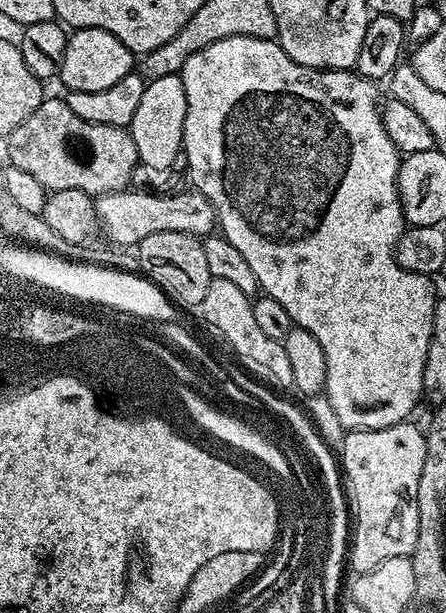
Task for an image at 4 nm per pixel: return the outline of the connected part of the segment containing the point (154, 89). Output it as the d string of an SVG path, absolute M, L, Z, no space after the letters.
M180 74L161 75L160 77L150 78L147 81L145 95L141 95L141 104L137 106L137 112L133 115L133 123L129 127L129 132L133 139L133 147L137 147L140 166L143 166L148 171L154 171L154 169L170 170L177 153L183 151L183 132L185 131L186 114L185 83Z

